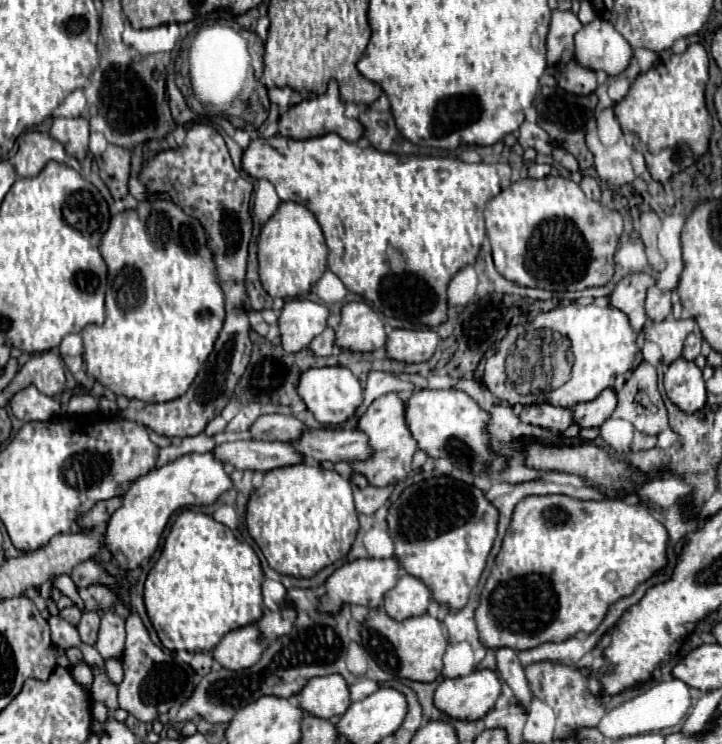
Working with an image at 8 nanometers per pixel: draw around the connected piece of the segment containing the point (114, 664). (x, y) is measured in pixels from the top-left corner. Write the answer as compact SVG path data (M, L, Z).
M106 660L106 670L112 682L122 682L122 660Z

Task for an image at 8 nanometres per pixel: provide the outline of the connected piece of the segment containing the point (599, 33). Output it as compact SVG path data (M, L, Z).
M602 18L582 26L574 36L574 60L590 70L604 70L608 76L618 76L626 70L632 58L632 48L624 36Z

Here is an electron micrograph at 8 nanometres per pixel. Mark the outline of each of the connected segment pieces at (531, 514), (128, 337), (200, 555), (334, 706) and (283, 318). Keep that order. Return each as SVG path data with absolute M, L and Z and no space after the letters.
M528 496L516 504L510 532L506 532L500 558L486 580L476 610L480 640L486 648L510 646L528 650L542 642L562 642L580 630L594 632L608 608L620 598L630 596L638 584L664 572L668 532L648 512L644 504L626 504L624 500L576 500L570 496Z
M140 200L136 208L132 210L124 210L116 216L110 218L110 226L102 236L100 242L100 254L108 266L108 290L106 290L106 320L104 324L88 324L80 334L68 334L64 336L60 343L60 356L64 361L64 357L71 357L66 361L66 367L69 369L77 384L90 390L95 382L100 382L102 386L110 388L116 396L126 396L126 398L136 398L142 402L168 402L172 398L178 398L180 394L184 394L188 390L188 386L192 384L194 376L198 374L198 370L204 366L208 354L212 352L212 346L218 338L218 332L222 328L224 322L224 294L222 288L216 280L216 266L214 266L214 258L212 252L206 244L206 232L202 228L202 224L188 216L180 206L176 206L170 200Z
M182 510L176 516L166 540L162 554L154 568L146 578L144 588L144 604L148 618L160 638L160 642L168 650L188 650L188 652L204 652L214 650L224 634L236 630L240 626L248 626L258 622L264 604L260 584L264 580L260 560L256 552L242 540L234 536L234 532L216 522L212 516L194 510Z
M340 674L312 678L312 682L308 682L308 686L304 686L304 690L300 692L300 698L304 712L328 720L342 716L352 702L348 682Z
M288 300L278 320L282 348L286 352L300 352L328 326L328 318L330 310L324 304L310 300Z

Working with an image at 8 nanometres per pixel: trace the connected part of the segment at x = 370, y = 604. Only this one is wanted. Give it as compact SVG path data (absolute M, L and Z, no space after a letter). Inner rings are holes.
M358 558L340 566L326 580L326 594L320 598L320 610L338 610L344 602L362 604L366 608L380 608L388 590L392 590L402 572L400 562L392 558Z

